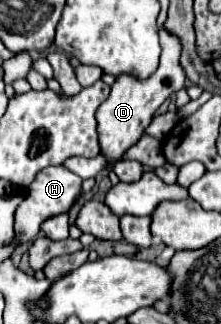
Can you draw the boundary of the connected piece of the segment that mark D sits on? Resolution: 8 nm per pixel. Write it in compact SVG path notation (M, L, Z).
M160 28L158 34L160 34L162 54L160 54L160 64L158 64L156 72L150 74L148 78L138 78L134 74L122 74L120 78L116 78L116 82L112 84L110 96L100 104L100 108L96 112L100 150L110 160L110 166L108 168L112 168L114 162L118 162L120 156L142 138L144 128L152 122L154 112L160 108L160 104L168 96L172 96L174 92L178 92L184 86L186 74L184 74L184 70L180 66L182 44L166 28Z

